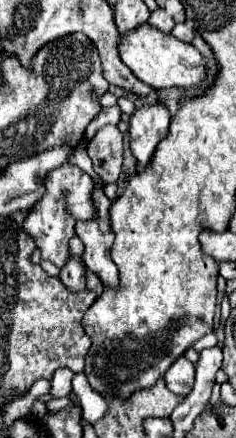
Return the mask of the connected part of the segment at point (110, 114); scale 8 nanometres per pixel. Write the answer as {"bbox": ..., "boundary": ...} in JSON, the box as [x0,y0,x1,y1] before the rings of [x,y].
{"bbox":[86,106,120,138],"boundary":[[[112,106],[112,108],[102,108],[100,110],[100,114],[90,122],[90,126],[86,128],[86,138],[92,138],[92,134],[98,130],[98,128],[102,128],[102,126],[106,126],[106,124],[118,124],[120,122],[120,108],[118,106]]]}

